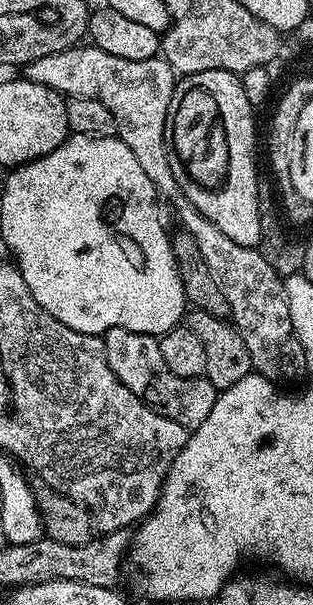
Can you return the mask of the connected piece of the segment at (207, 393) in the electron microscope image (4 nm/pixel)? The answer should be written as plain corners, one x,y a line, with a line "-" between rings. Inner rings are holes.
112,327
104,334
104,340
112,375
116,375
116,379
120,379
120,383
124,383
132,395
139,397
160,415
180,423
187,431
197,429
204,419
208,419
208,411
212,411
219,390
205,375
181,377
168,371
168,363
164,363
164,355
160,355
157,336
128,331
124,327

